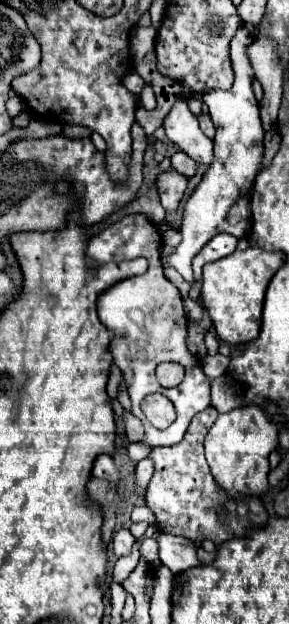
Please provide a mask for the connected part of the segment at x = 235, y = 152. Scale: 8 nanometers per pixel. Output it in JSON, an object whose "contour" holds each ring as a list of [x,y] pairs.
{"contour":[[[244,23],[232,39],[232,65],[234,65],[234,85],[228,91],[212,89],[204,93],[202,101],[208,107],[208,113],[216,127],[214,137],[214,159],[208,165],[202,181],[188,197],[184,205],[184,219],[180,227],[182,241],[166,257],[168,265],[174,267],[186,281],[192,279],[192,257],[218,233],[230,233],[236,237],[244,237],[250,229],[250,205],[246,201],[246,193],[250,191],[254,177],[264,161],[264,127],[260,121],[258,101],[252,93],[252,67],[246,57],[246,47],[254,41],[256,27]]]}

